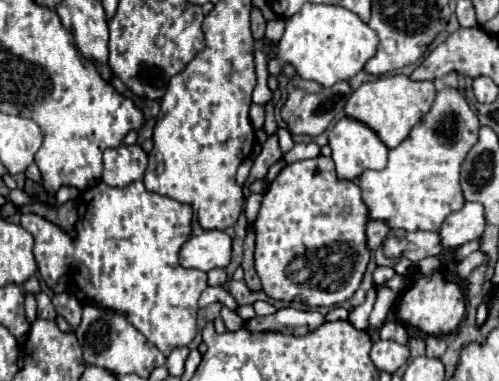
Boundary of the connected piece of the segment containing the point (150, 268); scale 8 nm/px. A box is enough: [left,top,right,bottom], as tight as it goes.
[21,180,207,356]

